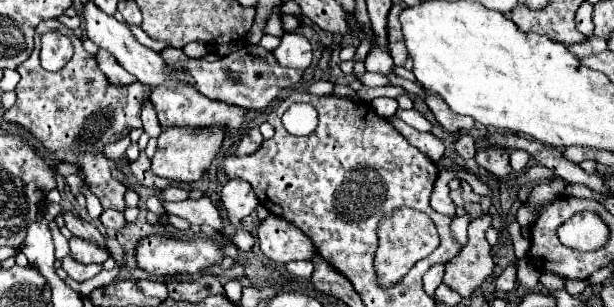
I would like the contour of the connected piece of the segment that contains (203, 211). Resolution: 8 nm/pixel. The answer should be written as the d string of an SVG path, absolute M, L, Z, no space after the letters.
M202 196L200 200L184 200L184 202L162 202L164 210L168 214L176 214L180 218L186 218L190 224L208 224L216 230L222 230L222 218L218 208Z

